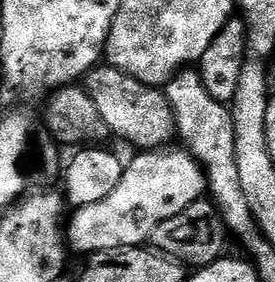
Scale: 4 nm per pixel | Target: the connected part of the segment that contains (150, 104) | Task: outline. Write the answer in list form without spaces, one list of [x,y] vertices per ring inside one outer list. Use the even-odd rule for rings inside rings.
[[[100,64],[85,75],[85,89],[89,100],[97,106],[101,120],[105,120],[108,131],[136,146],[136,151],[158,150],[166,147],[170,138],[176,137],[175,117],[171,114],[166,93],[160,87],[146,86],[117,68]]]

